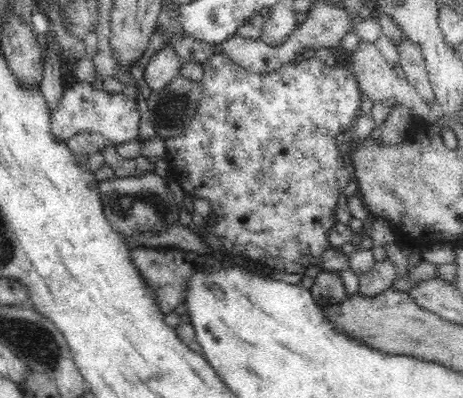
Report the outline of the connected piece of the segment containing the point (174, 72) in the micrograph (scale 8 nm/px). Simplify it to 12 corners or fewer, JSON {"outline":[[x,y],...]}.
{"outline":[[173,45],[153,54],[143,77],[153,93],[180,75],[184,63]]}

